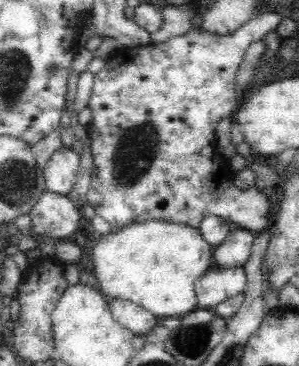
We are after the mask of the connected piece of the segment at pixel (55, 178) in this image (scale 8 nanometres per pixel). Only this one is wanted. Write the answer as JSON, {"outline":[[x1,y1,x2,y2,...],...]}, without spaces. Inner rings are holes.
{"outline":[[59,148,54,151,44,170,46,189,59,195,67,195,80,169,80,155,73,148]]}

